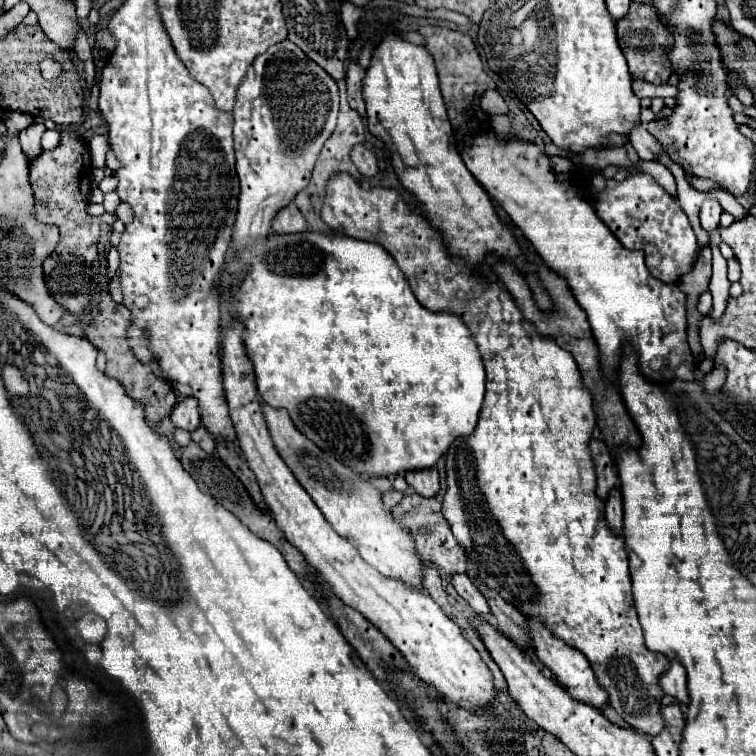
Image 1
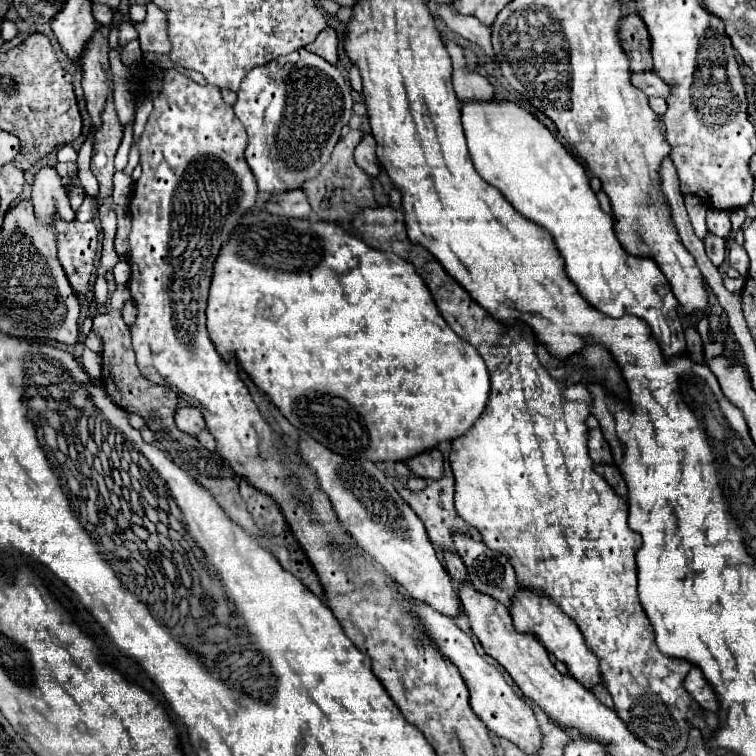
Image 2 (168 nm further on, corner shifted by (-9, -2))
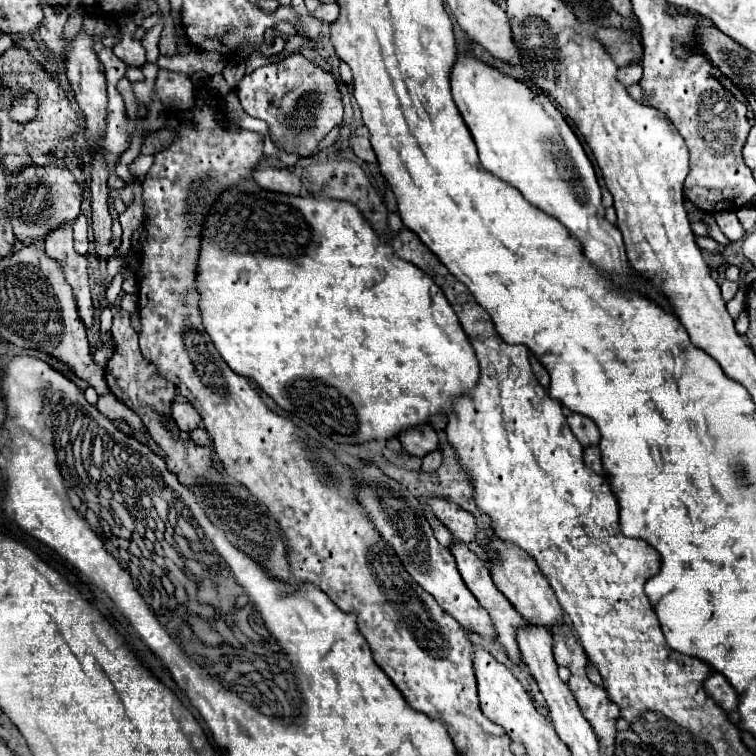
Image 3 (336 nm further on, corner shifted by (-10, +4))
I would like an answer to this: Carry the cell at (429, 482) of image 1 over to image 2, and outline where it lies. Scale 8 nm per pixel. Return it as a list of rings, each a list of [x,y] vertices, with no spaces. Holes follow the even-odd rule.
[[[431,449],[423,455],[417,455],[417,457],[409,459],[407,465],[415,477],[421,477],[425,481],[441,479],[441,475],[443,475],[443,457],[441,457],[439,449]]]

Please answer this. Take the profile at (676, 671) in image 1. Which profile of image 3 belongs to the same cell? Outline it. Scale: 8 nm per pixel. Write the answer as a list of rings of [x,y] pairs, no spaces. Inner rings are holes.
[[[712,673],[706,679],[706,693],[724,709],[724,711],[736,711],[738,709],[738,693],[734,691],[734,687],[726,681],[724,675],[720,673]]]

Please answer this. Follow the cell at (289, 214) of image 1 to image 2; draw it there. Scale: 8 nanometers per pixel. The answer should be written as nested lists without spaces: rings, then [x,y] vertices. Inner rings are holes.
[[[301,189],[287,191],[283,195],[275,195],[267,201],[267,211],[279,217],[293,217],[293,219],[307,219],[311,215],[309,201]]]

